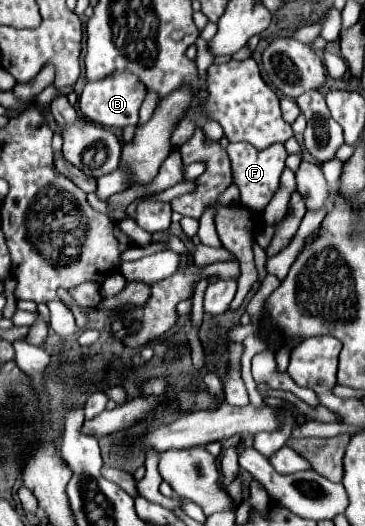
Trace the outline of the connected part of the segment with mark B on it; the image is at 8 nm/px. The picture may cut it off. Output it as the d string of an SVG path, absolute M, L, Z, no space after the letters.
M117 72L113 76L107 76L99 82L91 82L85 86L81 98L79 98L79 108L85 118L89 118L95 124L101 124L105 128L125 128L125 126L135 126L139 120L139 108L145 98L145 86L139 84L139 78L131 72Z

